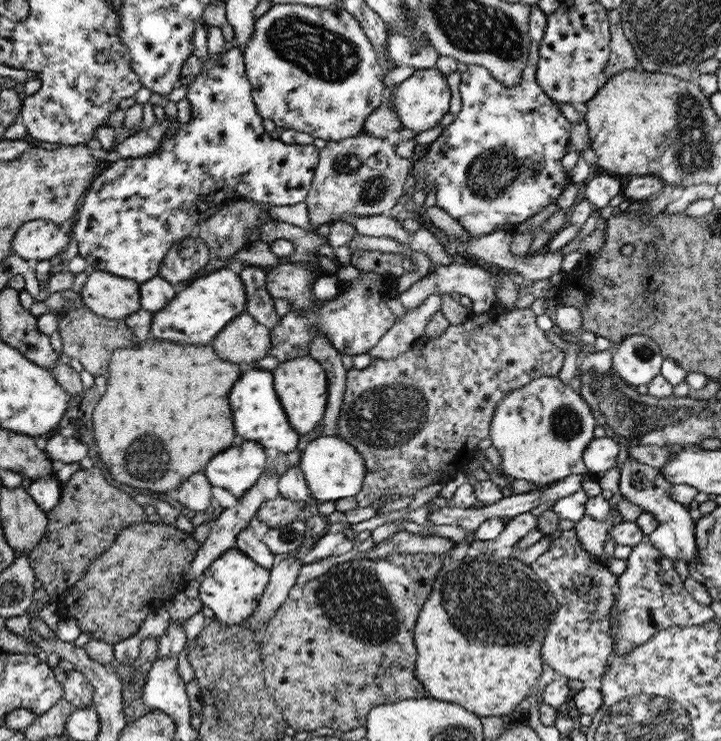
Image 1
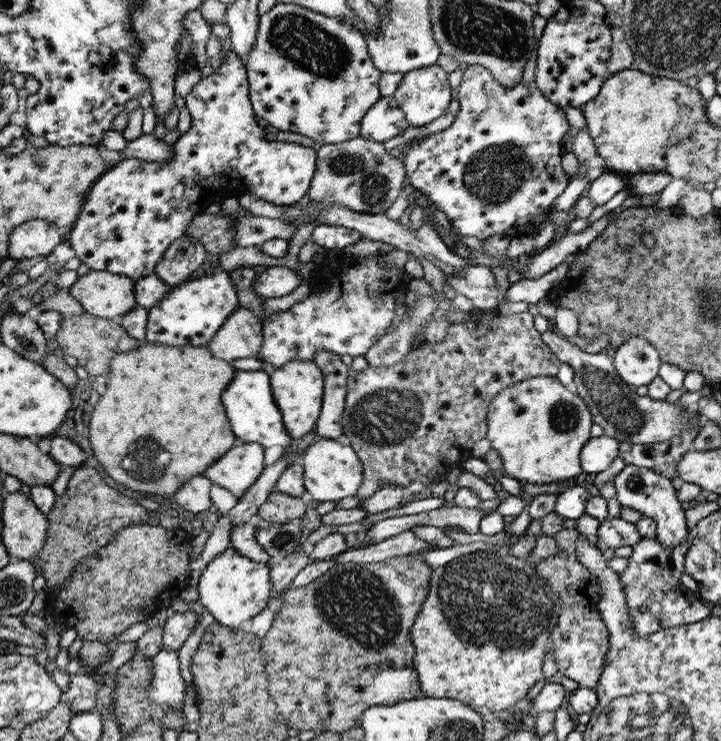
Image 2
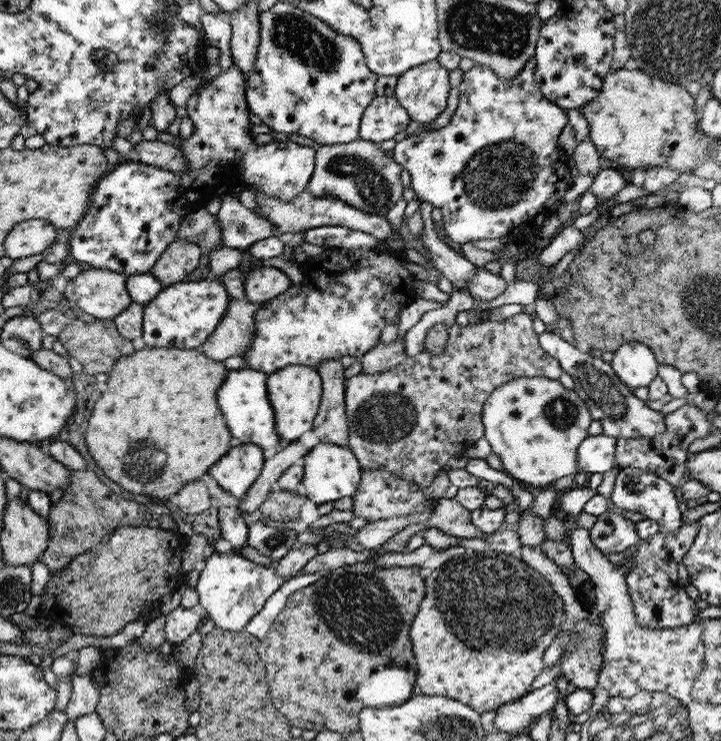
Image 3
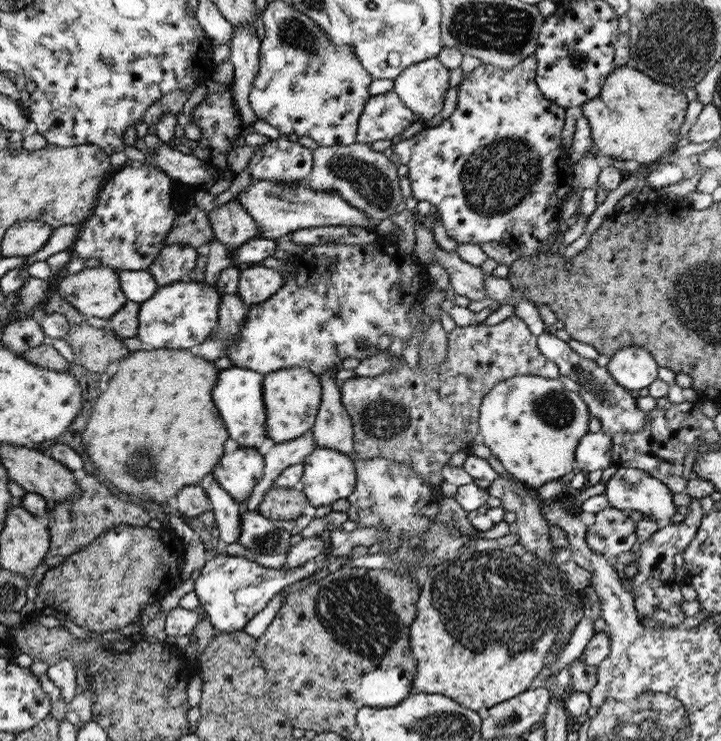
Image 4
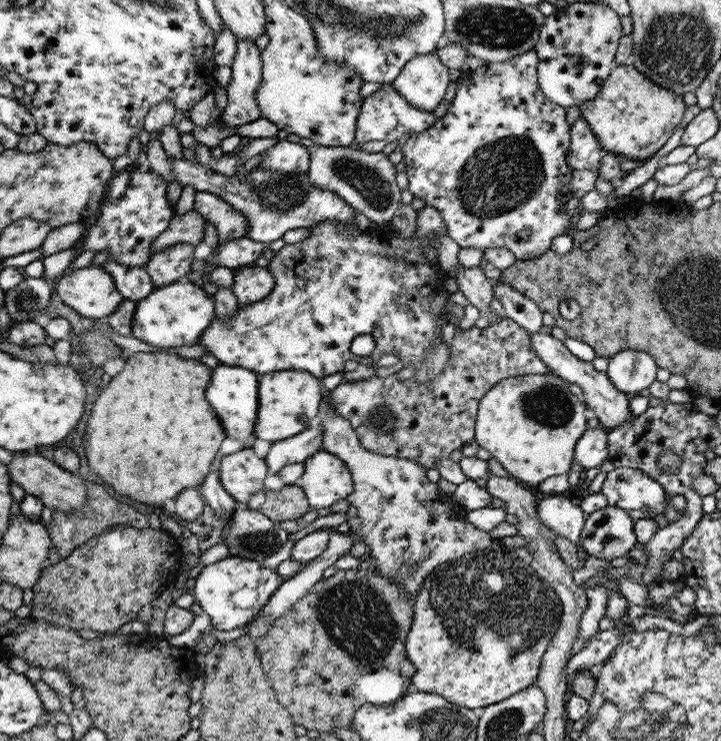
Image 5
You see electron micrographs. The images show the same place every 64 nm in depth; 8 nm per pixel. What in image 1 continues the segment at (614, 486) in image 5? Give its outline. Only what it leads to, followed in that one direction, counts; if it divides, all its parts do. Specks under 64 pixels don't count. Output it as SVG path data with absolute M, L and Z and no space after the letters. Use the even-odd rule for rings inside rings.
M627 458L624 466L621 468L619 478L619 489L622 496L626 500L637 504L642 511L647 511L657 519L657 528L648 536L647 540L654 548L660 550L660 554L664 554L670 560L684 560L684 562L696 562L698 551L696 551L696 526L692 511L683 504L678 504L676 500L672 500L668 496L668 489L672 487L670 482L666 482L666 478L660 474L656 468L642 463L635 458Z

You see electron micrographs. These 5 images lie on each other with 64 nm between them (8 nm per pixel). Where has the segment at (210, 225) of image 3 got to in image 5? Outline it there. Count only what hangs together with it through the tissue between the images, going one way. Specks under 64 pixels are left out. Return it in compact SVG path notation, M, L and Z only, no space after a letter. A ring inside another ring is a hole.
M192 209L185 214L174 215L168 229L152 242L152 254L178 243L188 243L195 247L203 241L204 230L206 220L198 211Z

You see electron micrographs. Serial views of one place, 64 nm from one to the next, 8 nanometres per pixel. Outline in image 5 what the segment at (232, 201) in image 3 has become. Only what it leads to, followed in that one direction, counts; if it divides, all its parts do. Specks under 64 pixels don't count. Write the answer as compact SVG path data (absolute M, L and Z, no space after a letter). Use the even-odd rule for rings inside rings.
M196 190L193 209L216 226L220 243L248 234L248 219L214 193Z

